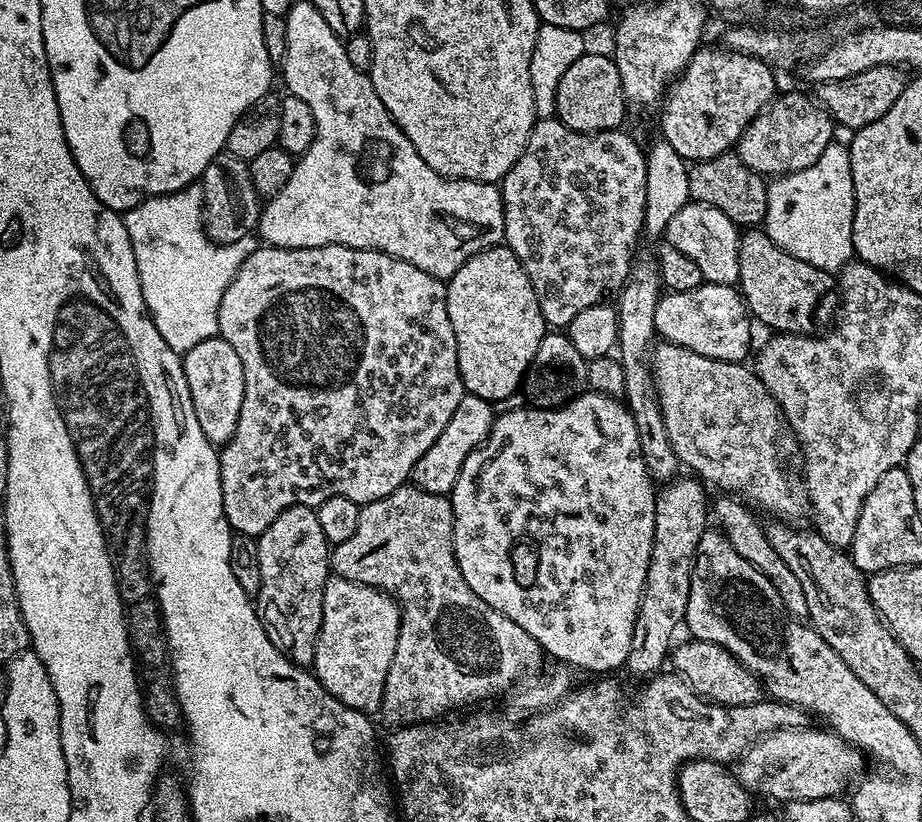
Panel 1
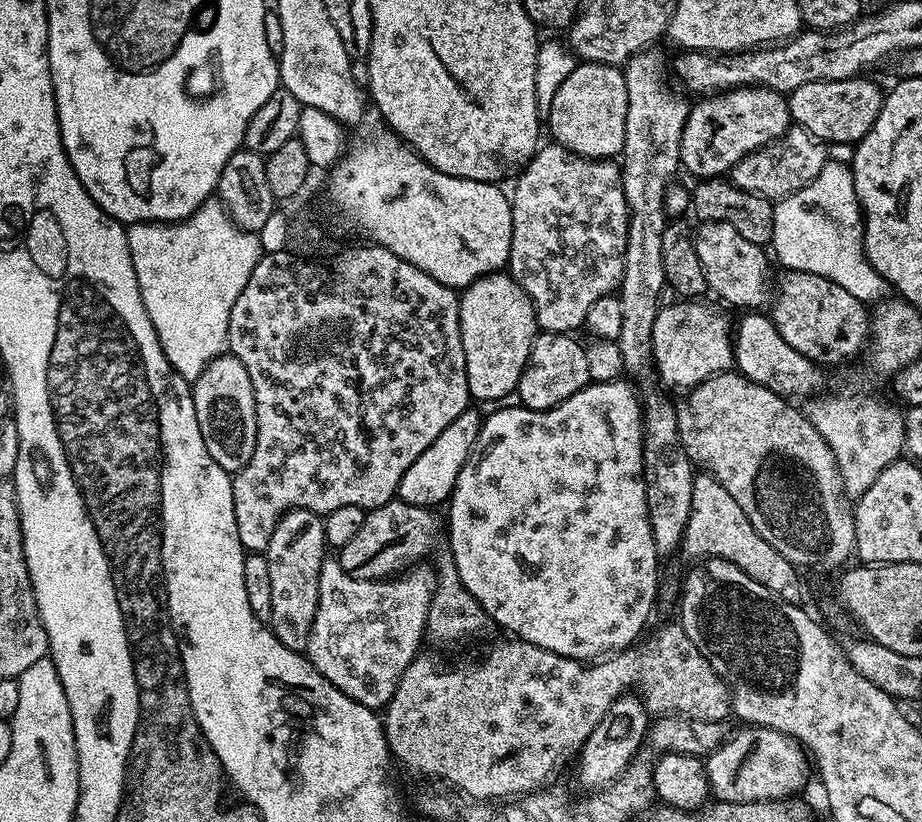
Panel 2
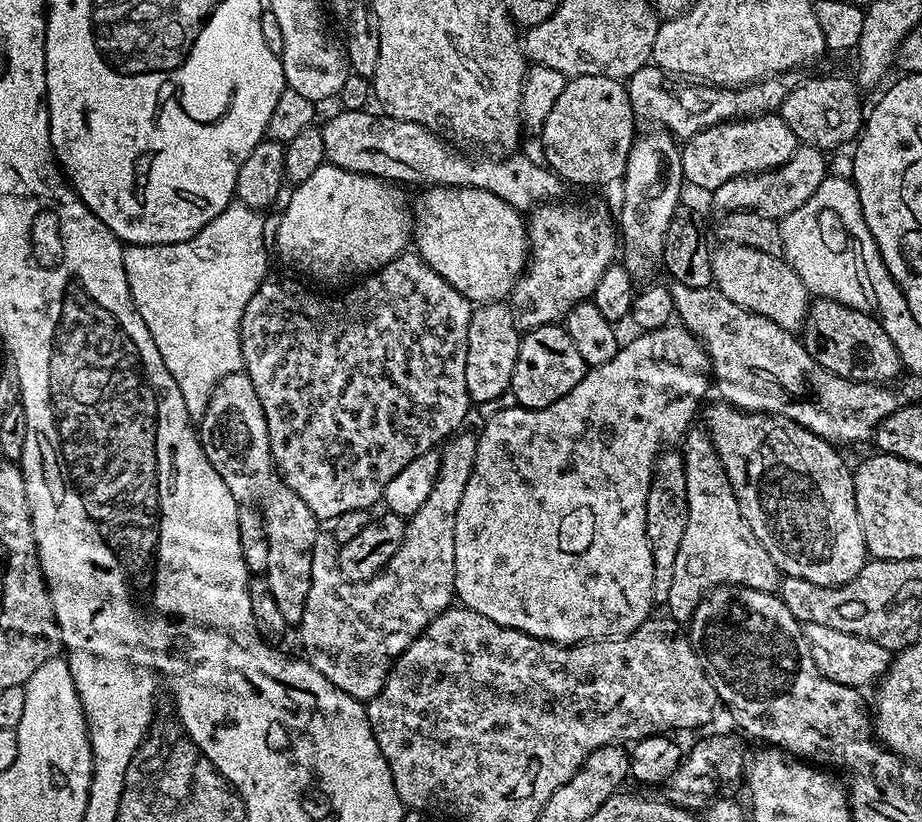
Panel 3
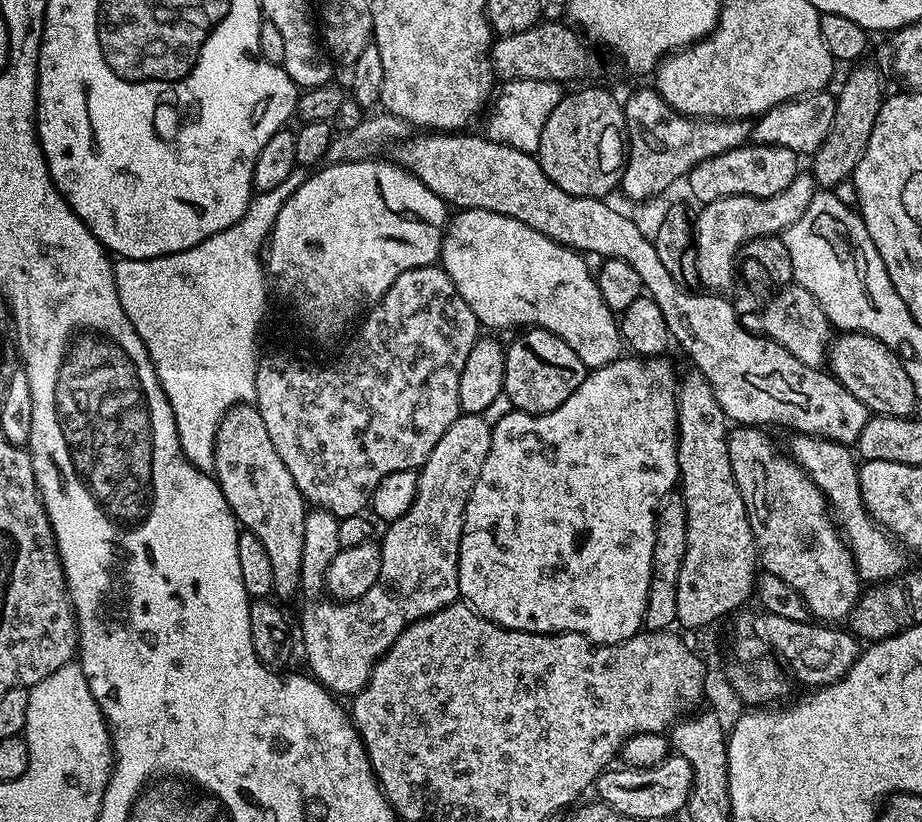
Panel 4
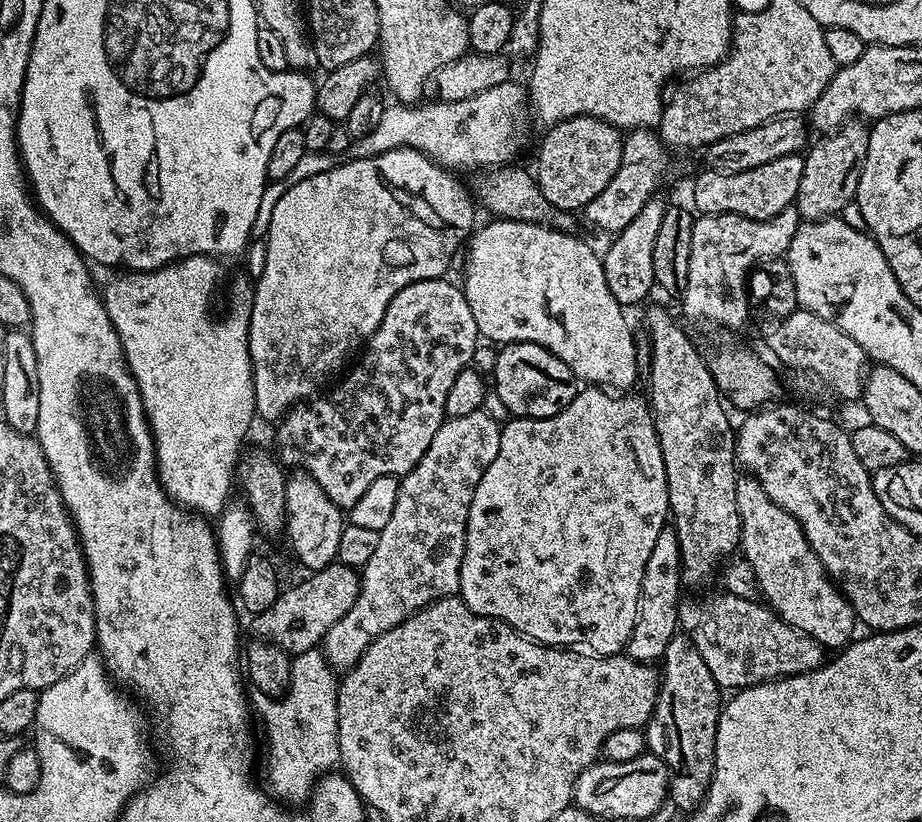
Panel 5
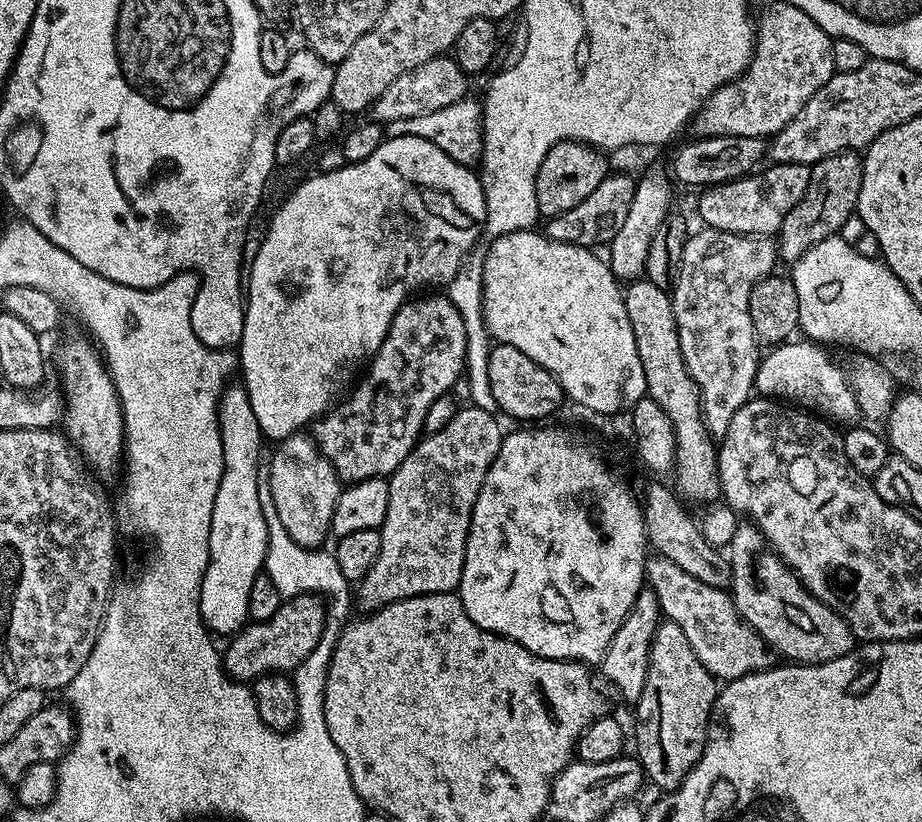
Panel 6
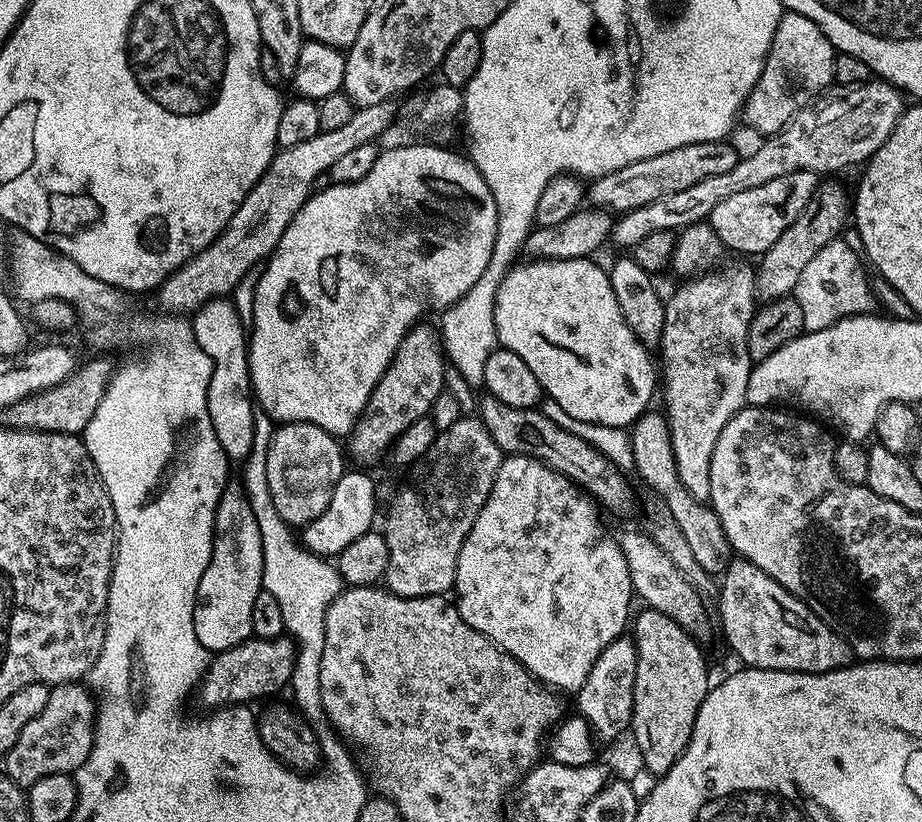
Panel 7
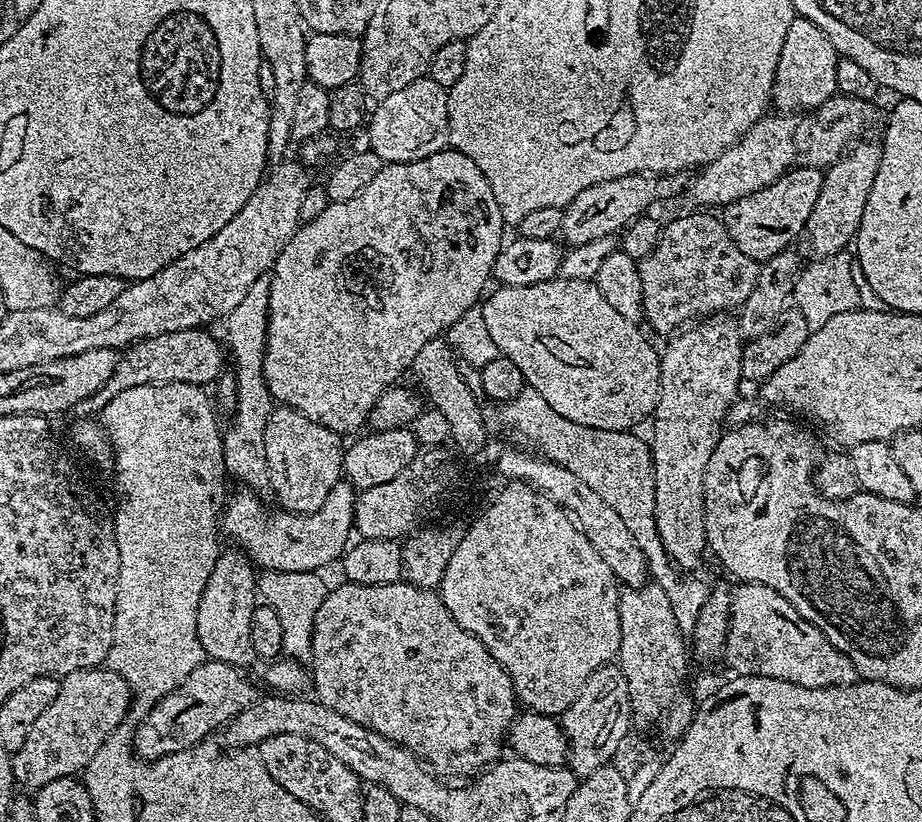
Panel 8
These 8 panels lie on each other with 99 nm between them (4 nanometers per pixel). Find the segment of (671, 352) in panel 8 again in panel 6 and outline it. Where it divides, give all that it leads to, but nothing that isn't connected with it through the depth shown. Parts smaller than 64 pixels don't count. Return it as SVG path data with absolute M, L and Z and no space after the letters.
M704 226L699 229L701 232L693 231L686 242L686 250L682 250L682 266L676 275L676 282L670 289L672 305L674 306L674 322L678 322L678 346L682 346L682 358L686 362L686 370L690 378L700 391L700 409L704 415L704 425L708 427L708 434L713 438L723 438L728 429L730 418L738 414L740 407L753 395L756 386L756 367L760 365L762 359L761 349L754 334L754 322L750 322L750 294L754 286L760 280L765 280L767 276L773 275L775 264L778 264L778 244L775 239L766 236L743 236L742 234L730 234L726 230L714 230Z

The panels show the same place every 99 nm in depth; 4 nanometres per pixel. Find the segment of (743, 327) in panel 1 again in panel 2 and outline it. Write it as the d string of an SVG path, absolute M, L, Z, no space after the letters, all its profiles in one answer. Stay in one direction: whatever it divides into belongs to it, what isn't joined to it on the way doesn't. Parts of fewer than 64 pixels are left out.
M680 298L677 304L665 303L654 318L652 359L654 372L665 389L687 390L734 364L734 328L716 308L700 298Z

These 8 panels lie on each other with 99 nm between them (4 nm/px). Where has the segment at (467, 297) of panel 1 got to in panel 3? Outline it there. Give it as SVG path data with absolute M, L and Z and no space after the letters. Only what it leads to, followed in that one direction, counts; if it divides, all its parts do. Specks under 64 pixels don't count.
M507 303L482 304L473 311L468 331L468 345L466 346L466 390L468 399L473 405L489 402L490 398L498 398L498 394L511 389L514 362L518 362L518 346L521 335L520 329L517 328L512 317L512 309Z

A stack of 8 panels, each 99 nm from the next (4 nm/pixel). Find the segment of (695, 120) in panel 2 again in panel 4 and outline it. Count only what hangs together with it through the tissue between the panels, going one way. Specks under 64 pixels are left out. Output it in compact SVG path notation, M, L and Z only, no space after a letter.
M749 142L695 164L688 171L686 183L692 191L693 198L697 200L697 205L700 206L727 196L770 198L774 194L782 194L782 190L786 190L786 186L794 182L798 171L796 160L798 160L797 153L790 151L789 148Z

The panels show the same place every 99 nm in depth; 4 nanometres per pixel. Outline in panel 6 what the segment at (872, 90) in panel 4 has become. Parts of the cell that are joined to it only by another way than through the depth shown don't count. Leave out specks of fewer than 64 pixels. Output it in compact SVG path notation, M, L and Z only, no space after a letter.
M844 151L832 153L826 158L822 158L816 164L810 167L810 186L806 186L806 194L794 206L794 210L790 210L790 214L786 214L786 218L782 222L780 231L778 233L778 256L781 261L788 260L787 262L794 262L798 258L802 258L802 254L806 254L806 250L810 250L810 246L818 246L818 242L822 242L826 238L837 235L841 231L840 227L847 222L848 219L853 219L856 212L856 203L858 202L858 194L862 190L862 174L864 173L864 161L855 151Z

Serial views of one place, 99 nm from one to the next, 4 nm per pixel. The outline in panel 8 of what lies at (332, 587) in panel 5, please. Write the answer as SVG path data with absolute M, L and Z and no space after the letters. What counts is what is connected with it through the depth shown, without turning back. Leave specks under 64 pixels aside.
M205 659L170 694L163 696L135 727L132 747L135 755L145 762L160 760L175 752L203 744L212 731L223 729L242 710L258 699L258 691L245 673L232 664Z

